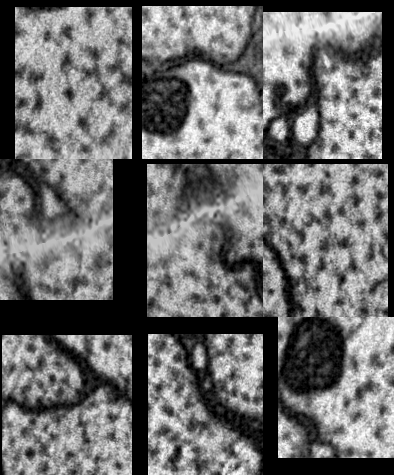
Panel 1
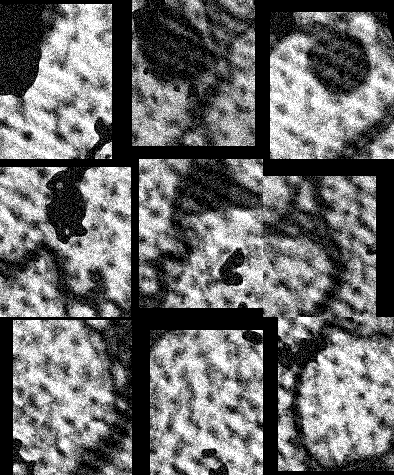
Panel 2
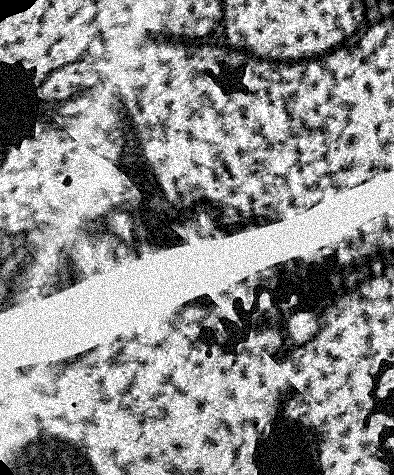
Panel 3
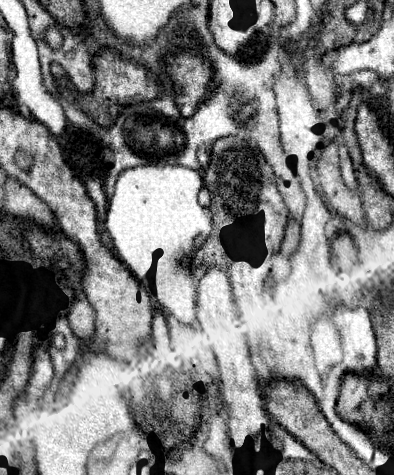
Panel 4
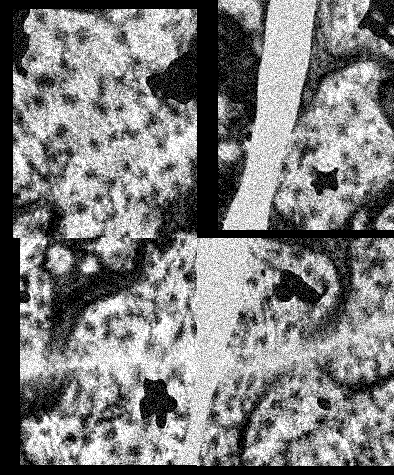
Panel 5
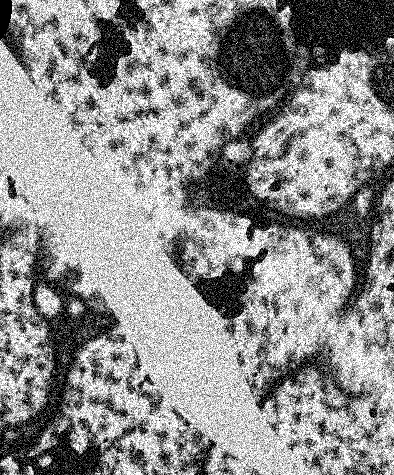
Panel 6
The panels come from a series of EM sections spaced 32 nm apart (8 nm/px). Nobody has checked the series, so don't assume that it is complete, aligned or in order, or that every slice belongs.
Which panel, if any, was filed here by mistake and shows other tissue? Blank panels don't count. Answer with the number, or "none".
4

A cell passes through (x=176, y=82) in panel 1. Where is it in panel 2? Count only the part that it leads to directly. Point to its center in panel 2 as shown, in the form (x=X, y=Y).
(x=310, y=97)

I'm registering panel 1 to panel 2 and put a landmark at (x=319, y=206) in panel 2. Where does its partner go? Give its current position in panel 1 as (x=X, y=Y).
(x=38, y=215)

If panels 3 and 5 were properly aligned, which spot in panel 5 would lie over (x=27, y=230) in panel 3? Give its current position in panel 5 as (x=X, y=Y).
(x=314, y=91)

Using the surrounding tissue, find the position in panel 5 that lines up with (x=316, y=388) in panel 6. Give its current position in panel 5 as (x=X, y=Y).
(x=314, y=385)

